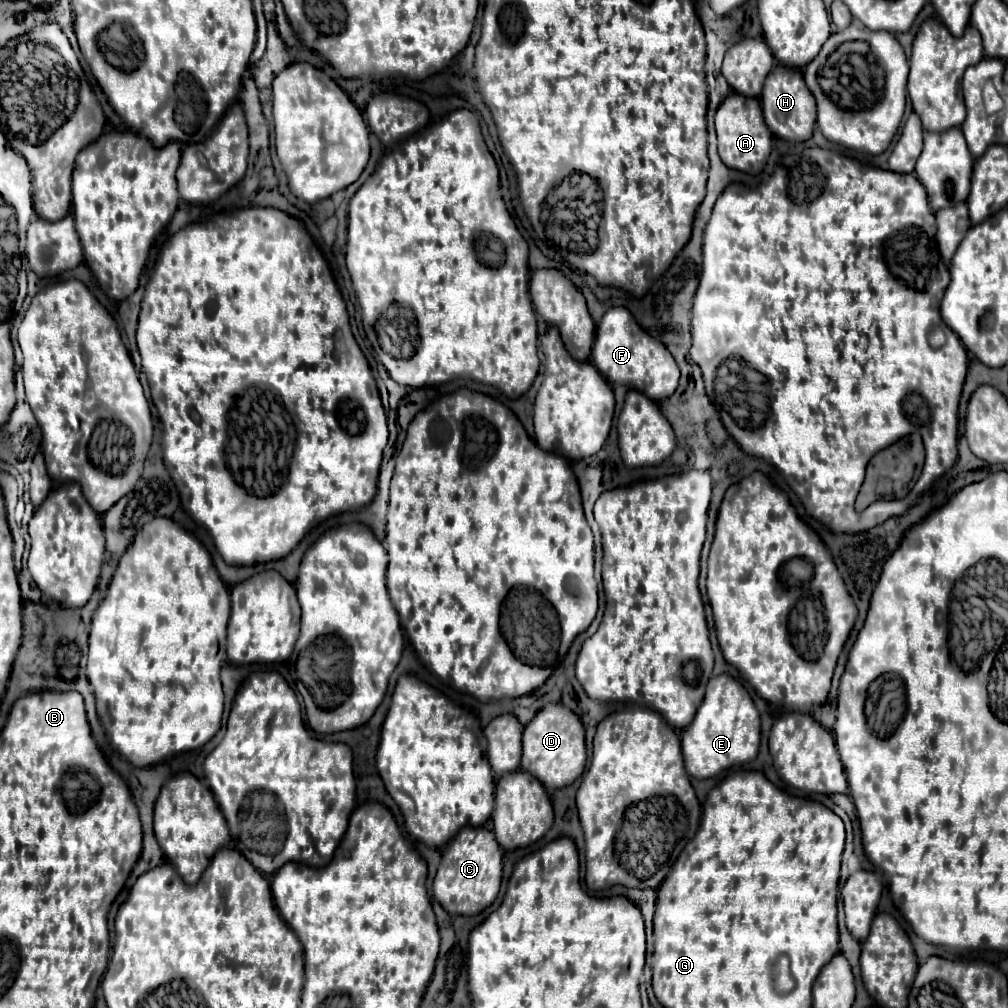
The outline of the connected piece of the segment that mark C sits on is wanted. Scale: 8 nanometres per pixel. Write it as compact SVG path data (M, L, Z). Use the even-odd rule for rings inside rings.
M462 828L456 838L446 846L438 874L432 884L434 898L448 914L474 916L488 908L500 890L502 882L502 852L488 828Z

